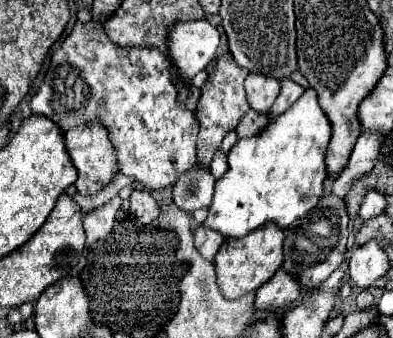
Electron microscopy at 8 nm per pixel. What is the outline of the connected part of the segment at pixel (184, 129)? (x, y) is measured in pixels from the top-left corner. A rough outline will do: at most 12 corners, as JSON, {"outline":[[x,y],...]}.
{"outline":[[102,23],[54,49],[36,115],[108,129],[150,191],[196,165],[170,61]]}

